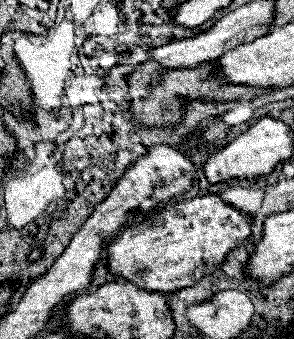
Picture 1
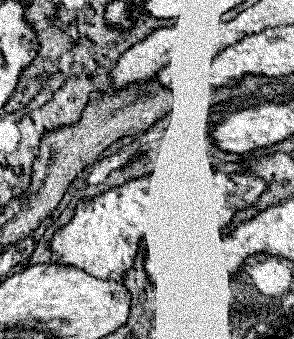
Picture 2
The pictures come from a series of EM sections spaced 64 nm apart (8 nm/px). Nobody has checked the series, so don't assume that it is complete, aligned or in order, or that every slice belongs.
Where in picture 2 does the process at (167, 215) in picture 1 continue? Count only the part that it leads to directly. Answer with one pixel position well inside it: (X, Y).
(101, 240)

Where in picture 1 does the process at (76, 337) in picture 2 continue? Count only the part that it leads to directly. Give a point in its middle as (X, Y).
(137, 323)

